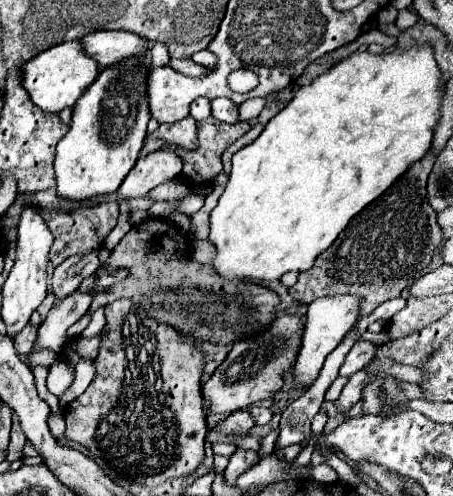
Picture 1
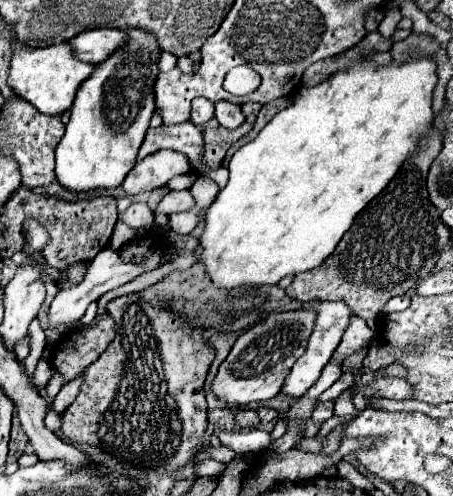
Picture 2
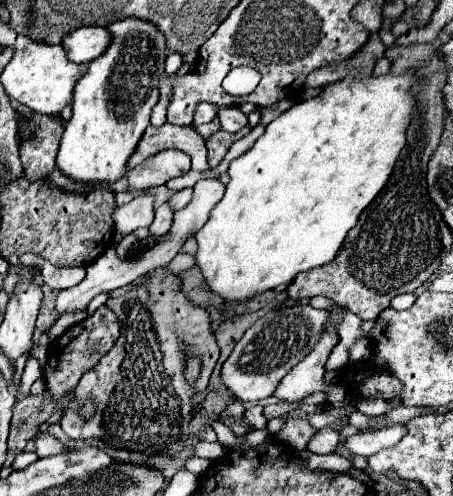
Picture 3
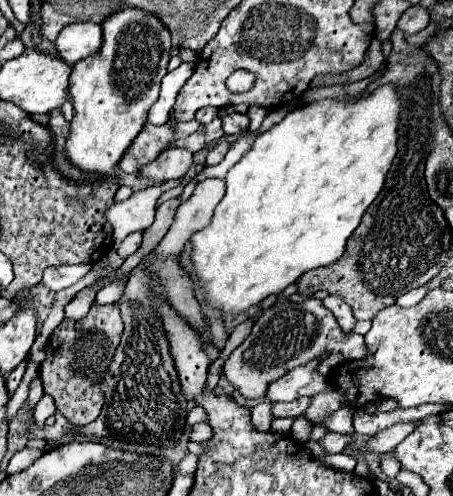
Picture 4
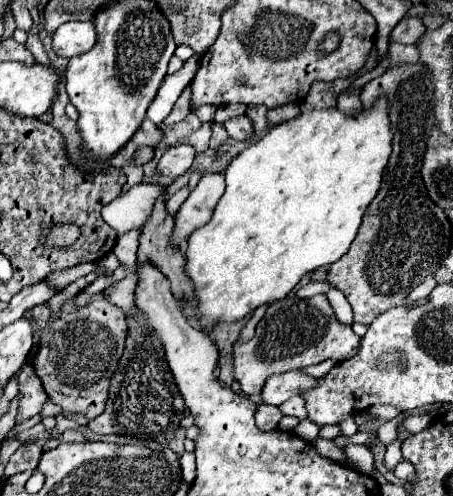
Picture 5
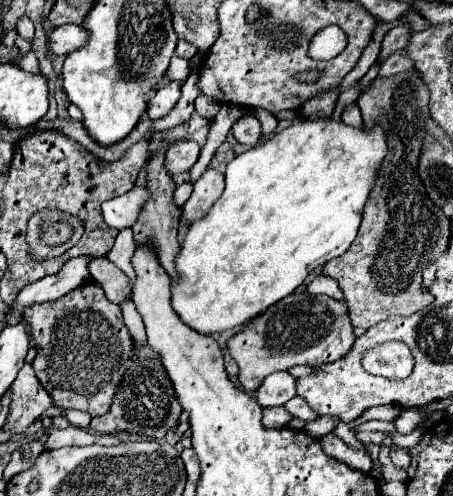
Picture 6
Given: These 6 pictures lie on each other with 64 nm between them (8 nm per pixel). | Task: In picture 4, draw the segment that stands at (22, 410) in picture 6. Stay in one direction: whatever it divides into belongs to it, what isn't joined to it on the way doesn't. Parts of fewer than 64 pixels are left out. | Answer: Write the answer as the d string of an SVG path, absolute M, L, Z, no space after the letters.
M36 378L36 380L30 384L30 396L28 396L28 400L26 400L26 404L30 406L30 410L36 406L36 402L42 398L42 394L44 394L42 380L40 380L40 378Z

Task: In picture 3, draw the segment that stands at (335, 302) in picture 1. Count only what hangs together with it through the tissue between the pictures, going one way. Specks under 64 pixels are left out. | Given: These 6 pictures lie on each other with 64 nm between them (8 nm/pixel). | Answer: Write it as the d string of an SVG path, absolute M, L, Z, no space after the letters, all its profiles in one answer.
M338 308L328 310L328 322L326 322L326 328L324 328L320 340L314 344L312 352L310 352L302 362L298 362L298 364L282 378L282 382L278 384L278 388L276 388L276 392L274 392L276 398L288 400L288 402L300 402L302 398L306 398L306 396L310 396L310 394L314 394L314 392L326 392L332 406L336 406L336 408L342 408L342 406L344 406L346 388L342 388L342 386L326 386L326 384L324 384L324 372L326 372L324 366L326 366L326 360L328 360L332 348L334 348L334 346L338 344L338 340L340 340L340 338L338 338L338 326L340 326L340 322L342 322L342 312L340 312Z

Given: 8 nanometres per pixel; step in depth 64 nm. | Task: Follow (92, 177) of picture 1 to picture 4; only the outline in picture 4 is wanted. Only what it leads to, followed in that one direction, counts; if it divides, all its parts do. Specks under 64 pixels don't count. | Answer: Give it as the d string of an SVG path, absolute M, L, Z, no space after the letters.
M126 8L102 22L104 44L96 56L76 62L70 76L74 118L66 136L66 160L86 174L114 176L118 162L146 124L148 108L158 100L160 80L170 60L170 32L152 14Z

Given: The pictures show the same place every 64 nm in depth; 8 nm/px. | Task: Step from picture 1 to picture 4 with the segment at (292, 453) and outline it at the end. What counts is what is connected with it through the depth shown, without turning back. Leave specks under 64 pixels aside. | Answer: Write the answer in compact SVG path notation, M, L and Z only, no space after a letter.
M326 432L326 436L318 442L322 446L322 450L326 454L338 454L344 450L344 446L352 442L350 436L344 436L344 434L338 434L338 432Z

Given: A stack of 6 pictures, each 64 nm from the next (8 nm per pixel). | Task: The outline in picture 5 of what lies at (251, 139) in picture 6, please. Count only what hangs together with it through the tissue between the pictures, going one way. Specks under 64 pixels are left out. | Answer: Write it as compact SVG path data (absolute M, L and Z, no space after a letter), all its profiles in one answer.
M236 116L224 122L228 136L234 140L248 140L252 136L252 120L248 116Z

